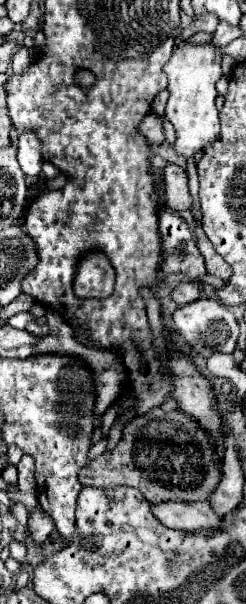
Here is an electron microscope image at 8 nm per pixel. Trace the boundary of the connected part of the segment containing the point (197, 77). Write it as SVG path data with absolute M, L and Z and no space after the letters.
M180 40L172 52L172 58L168 60L168 64L164 64L170 90L170 98L166 104L166 118L176 128L178 138L174 142L174 148L184 158L194 156L198 150L210 144L220 132L218 110L214 106L216 98L214 84L222 76L220 64L224 54L226 50L214 44L190 44L188 40Z

